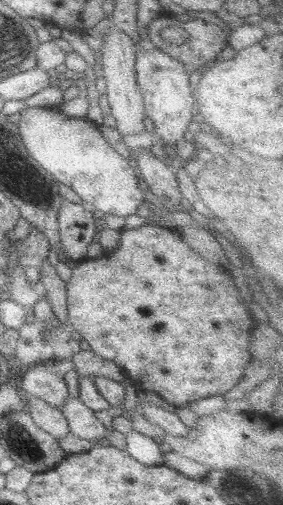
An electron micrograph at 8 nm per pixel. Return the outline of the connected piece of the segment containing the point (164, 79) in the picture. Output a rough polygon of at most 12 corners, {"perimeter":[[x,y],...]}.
{"perimeter":[[135,51],[135,81],[152,134],[182,139],[194,96],[184,64]]}

